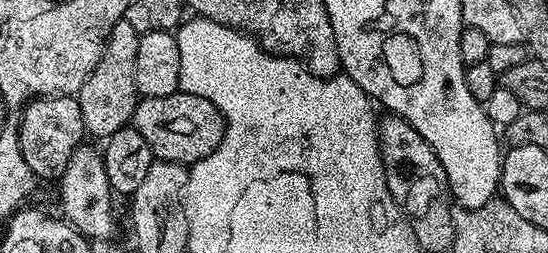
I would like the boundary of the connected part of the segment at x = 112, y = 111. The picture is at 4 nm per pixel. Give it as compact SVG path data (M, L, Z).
M126 17L119 19L114 29L110 29L110 37L102 49L98 65L94 65L90 77L86 77L75 96L82 109L82 125L85 132L100 139L99 141L106 141L111 135L118 133L118 129L129 126L132 114L136 112L138 92L134 81L134 65L138 58L140 36L140 32L134 29L134 25L130 25Z

